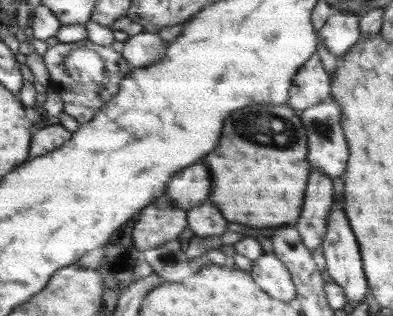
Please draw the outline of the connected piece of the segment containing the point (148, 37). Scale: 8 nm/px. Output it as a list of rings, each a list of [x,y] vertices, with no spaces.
[[[144,30],[124,42],[122,57],[132,68],[145,67],[159,61],[167,48],[168,42],[161,40],[159,34]]]

